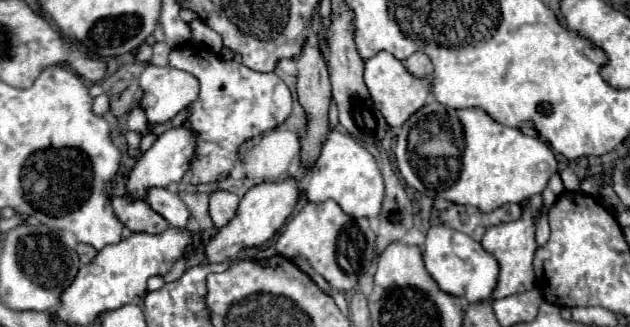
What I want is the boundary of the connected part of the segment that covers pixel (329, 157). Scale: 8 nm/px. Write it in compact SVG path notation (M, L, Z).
M332 102L330 106L330 134L328 140L324 142L322 154L316 160L316 166L312 170L312 178L306 188L306 198L308 202L320 202L320 200L336 200L348 216L356 218L376 218L382 208L382 198L384 198L384 182L382 174L378 170L378 164L374 156L358 144L348 132L340 128L338 122L338 110L336 104Z

